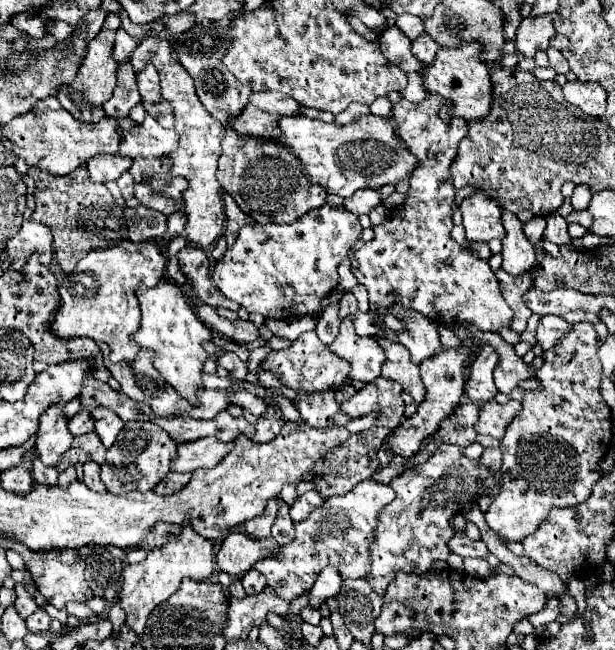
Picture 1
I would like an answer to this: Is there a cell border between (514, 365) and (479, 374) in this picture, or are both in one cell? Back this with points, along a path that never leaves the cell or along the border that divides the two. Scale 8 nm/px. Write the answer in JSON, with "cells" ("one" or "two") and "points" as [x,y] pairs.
{"cells":"two","points":[[473,356],[478,355],[479,349],[484,348],[485,345],[490,345],[491,349],[498,353],[499,362],[493,371],[493,379],[499,391]]}

